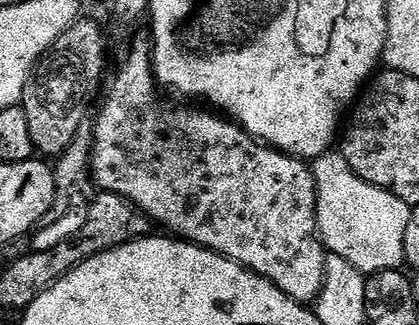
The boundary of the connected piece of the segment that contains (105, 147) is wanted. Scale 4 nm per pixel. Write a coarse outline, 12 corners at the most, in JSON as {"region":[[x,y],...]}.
{"region":[[147,39],[99,105],[92,180],[320,297],[316,179],[163,100]]}

